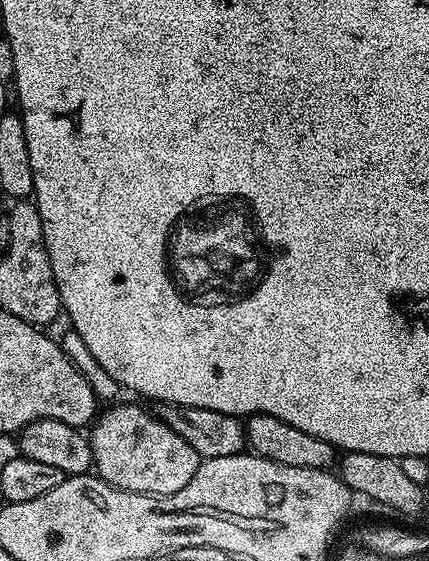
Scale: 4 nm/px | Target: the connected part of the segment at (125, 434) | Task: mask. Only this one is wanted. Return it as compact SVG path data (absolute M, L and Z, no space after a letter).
M134 404L118 405L113 405L114 408L106 412L104 410L90 428L92 434L90 433L89 442L93 450L93 465L97 475L119 491L171 496L177 490L182 490L192 480L193 474L201 464L202 457L199 453L151 411L148 413Z

